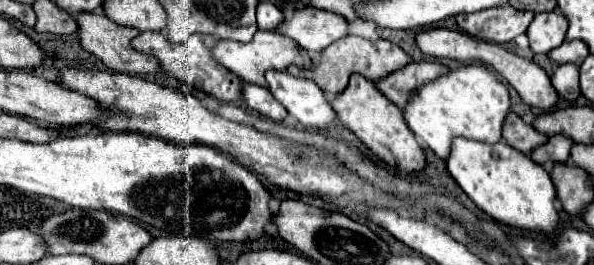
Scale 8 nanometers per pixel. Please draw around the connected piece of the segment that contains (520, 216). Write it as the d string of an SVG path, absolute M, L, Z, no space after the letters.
M456 139L452 143L452 153L446 161L450 175L462 187L462 191L490 215L494 221L504 223L514 229L536 231L552 235L558 229L560 217L556 211L556 189L542 165L536 165L528 155L516 151L504 141L496 145L484 145L472 139Z

